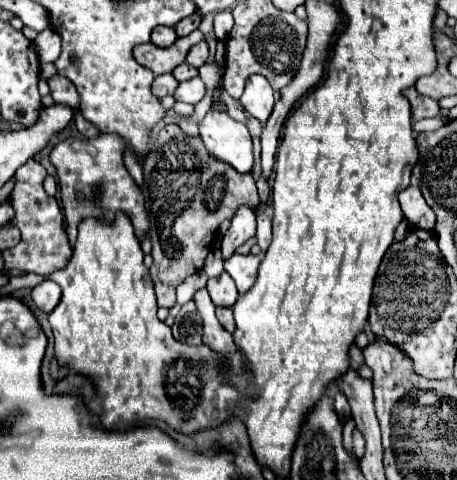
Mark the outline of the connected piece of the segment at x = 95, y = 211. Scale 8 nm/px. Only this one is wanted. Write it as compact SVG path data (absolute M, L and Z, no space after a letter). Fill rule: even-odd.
M116 133L100 135L96 139L78 139L68 137L66 141L60 141L50 151L50 163L58 171L58 183L62 191L62 205L66 213L66 233L70 243L74 245L76 239L76 227L86 217L100 217L106 221L114 219L114 213L118 209L126 211L130 217L138 239L142 239L144 233L148 233L148 215L144 209L144 195L140 187L130 177L128 169L124 167L124 141ZM76 193L84 193L84 201L76 197Z

